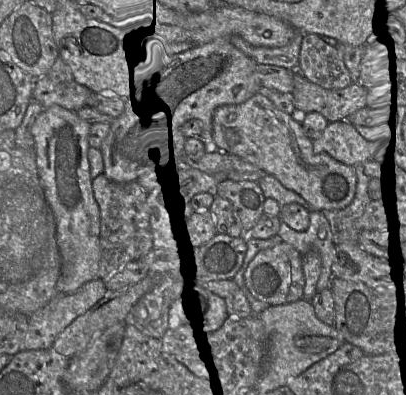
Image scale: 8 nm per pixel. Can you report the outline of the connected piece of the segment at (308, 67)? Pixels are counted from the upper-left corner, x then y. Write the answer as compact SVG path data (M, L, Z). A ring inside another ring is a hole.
M303 34L298 71L325 89L342 89L353 81L344 62L344 46L337 48L317 34Z

